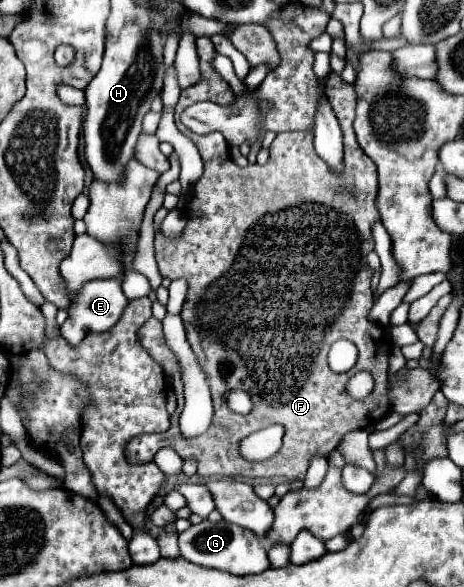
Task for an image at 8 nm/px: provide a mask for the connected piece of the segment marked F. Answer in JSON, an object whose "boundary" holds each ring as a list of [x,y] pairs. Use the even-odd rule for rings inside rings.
{"boundary":[[[330,73],[328,75],[328,81],[324,83],[324,93],[326,97],[330,97],[330,105],[340,121],[340,127],[342,127],[342,133],[344,133],[344,161],[346,161],[346,169],[343,169],[341,176],[332,175],[330,169],[326,167],[326,163],[316,155],[314,151],[314,145],[312,145],[312,133],[300,133],[300,131],[288,131],[288,133],[278,133],[276,139],[272,141],[272,147],[270,147],[270,159],[264,167],[260,165],[248,165],[248,167],[238,167],[232,159],[230,159],[230,153],[228,153],[228,145],[226,145],[226,139],[222,137],[222,133],[208,133],[208,135],[196,135],[192,133],[188,127],[184,127],[178,117],[180,117],[180,109],[176,109],[176,125],[180,129],[180,133],[184,133],[186,137],[190,137],[194,141],[194,145],[198,147],[200,155],[202,155],[202,161],[204,161],[204,173],[202,177],[196,181],[196,185],[192,187],[192,201],[188,203],[188,207],[184,209],[184,215],[188,219],[188,225],[184,229],[184,233],[170,241],[162,235],[156,235],[156,241],[154,241],[154,247],[156,247],[156,261],[158,261],[158,269],[160,269],[160,275],[162,277],[168,277],[168,279],[186,279],[188,281],[188,295],[186,295],[186,301],[184,301],[184,307],[182,307],[182,321],[186,329],[187,340],[190,341],[192,347],[200,345],[202,347],[202,353],[198,353],[198,361],[200,365],[204,365],[204,373],[208,373],[208,387],[212,389],[212,403],[214,403],[214,417],[212,417],[212,425],[208,427],[208,433],[202,433],[200,437],[180,437],[180,427],[178,427],[178,419],[184,408],[183,397],[183,380],[181,375],[181,368],[173,357],[173,363],[171,364],[171,353],[168,354],[168,345],[164,341],[164,333],[162,333],[162,327],[160,327],[160,321],[150,317],[142,327],[139,329],[139,340],[141,345],[148,351],[162,367],[164,367],[165,374],[170,373],[174,377],[172,389],[177,398],[177,409],[174,415],[170,417],[172,419],[172,427],[166,431],[166,433],[158,433],[158,435],[140,435],[140,437],[134,437],[132,441],[128,441],[126,445],[126,457],[128,457],[128,463],[148,463],[154,459],[154,455],[164,449],[164,447],[172,447],[182,459],[194,459],[198,463],[198,475],[200,477],[276,477],[276,475],[282,475],[282,477],[288,477],[288,479],[304,479],[306,475],[306,469],[308,469],[308,461],[312,455],[316,453],[322,453],[322,455],[328,455],[340,441],[340,437],[344,437],[344,433],[350,433],[350,431],[356,431],[356,429],[366,429],[368,425],[374,425],[378,423],[388,411],[390,411],[390,399],[388,399],[388,359],[390,359],[390,339],[380,339],[380,327],[370,321],[370,331],[368,331],[368,311],[372,309],[374,301],[372,301],[372,289],[370,289],[370,279],[374,275],[374,271],[370,269],[368,261],[366,261],[366,255],[370,251],[374,251],[374,241],[372,241],[372,225],[380,219],[380,213],[376,209],[376,185],[378,185],[377,170],[374,162],[364,153],[358,141],[356,141],[356,135],[352,131],[352,121],[354,121],[354,109],[356,109],[356,93],[354,93],[354,85],[350,83],[344,83],[342,77],[338,73]],[[340,339],[348,339],[352,341],[356,347],[358,347],[358,361],[356,365],[346,371],[346,373],[334,373],[330,371],[328,367],[328,349],[334,341],[340,341]],[[360,371],[368,371],[374,379],[374,389],[372,389],[372,397],[364,397],[364,399],[354,399],[348,395],[346,391],[346,383],[350,377],[354,377],[356,373]],[[234,389],[242,389],[250,395],[252,399],[252,411],[248,415],[236,415],[234,411],[228,409],[228,403],[226,403],[226,397],[228,397],[228,391],[234,391]],[[274,423],[280,423],[284,425],[286,433],[284,433],[284,445],[280,447],[280,451],[268,459],[268,461],[262,461],[262,463],[250,463],[246,459],[240,457],[238,453],[238,441],[242,437],[248,437],[250,433],[258,431],[258,429],[264,429],[268,425],[274,425]]]}

